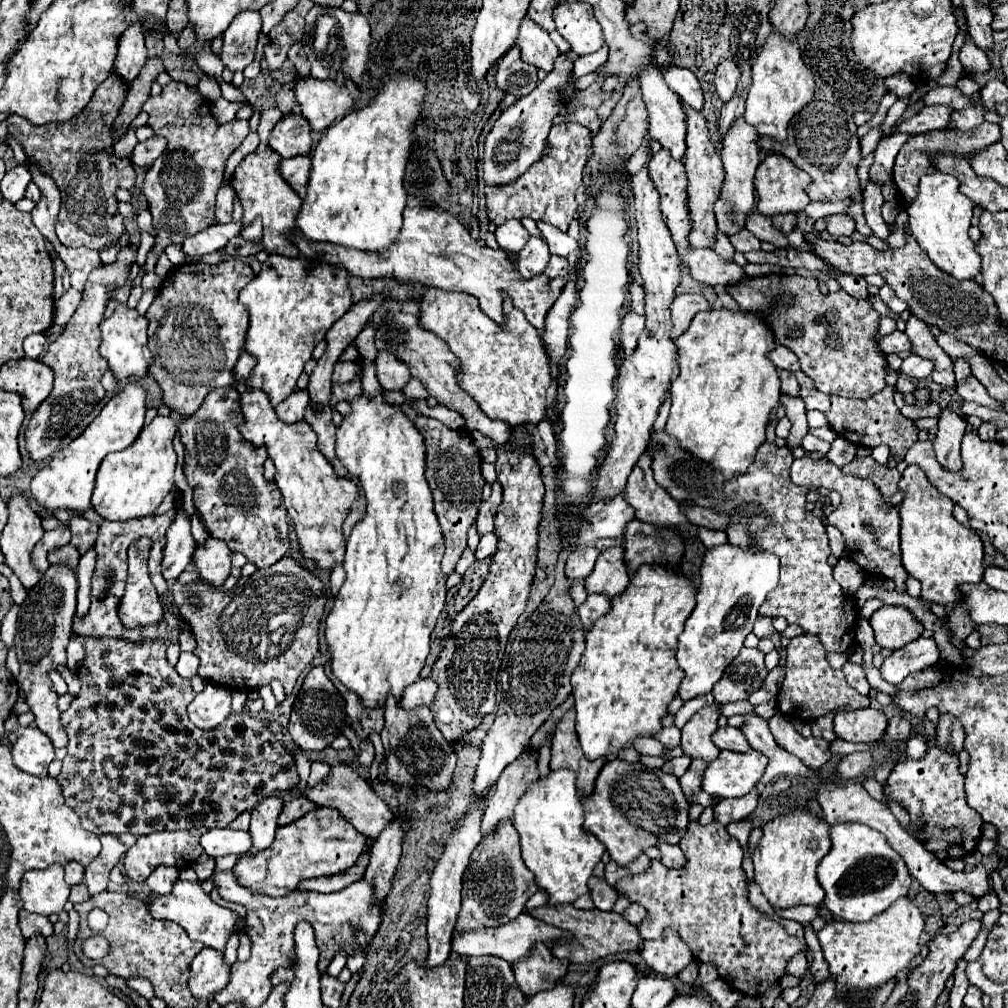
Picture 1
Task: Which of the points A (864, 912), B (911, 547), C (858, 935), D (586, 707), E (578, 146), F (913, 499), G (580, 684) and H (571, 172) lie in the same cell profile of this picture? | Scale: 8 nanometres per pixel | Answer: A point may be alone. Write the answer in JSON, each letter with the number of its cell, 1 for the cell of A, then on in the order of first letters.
{"A":1,"B":2,"C":3,"D":4,"E":5,"F":2,"G":4,"H":5}

